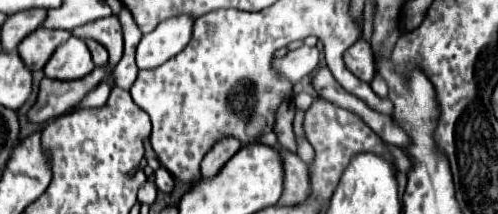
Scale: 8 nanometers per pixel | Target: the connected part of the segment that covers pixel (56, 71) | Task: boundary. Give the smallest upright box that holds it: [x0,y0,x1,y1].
[44,38,94,80]

